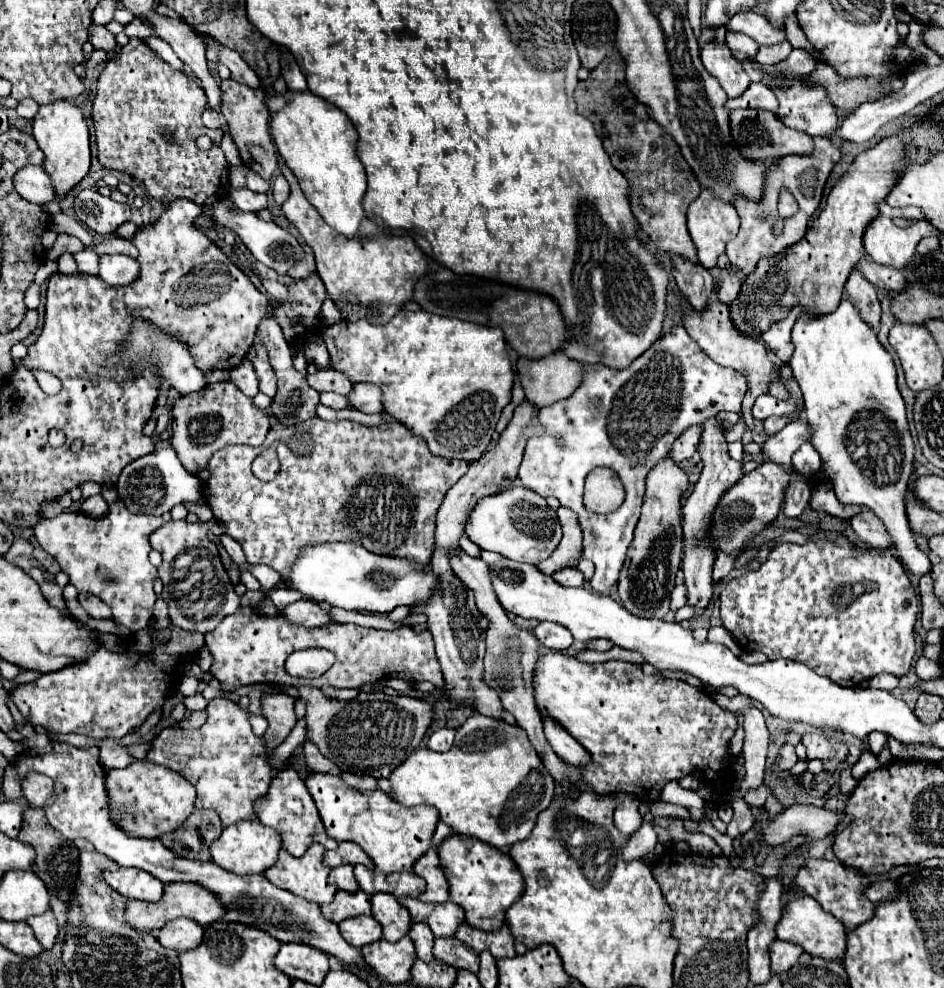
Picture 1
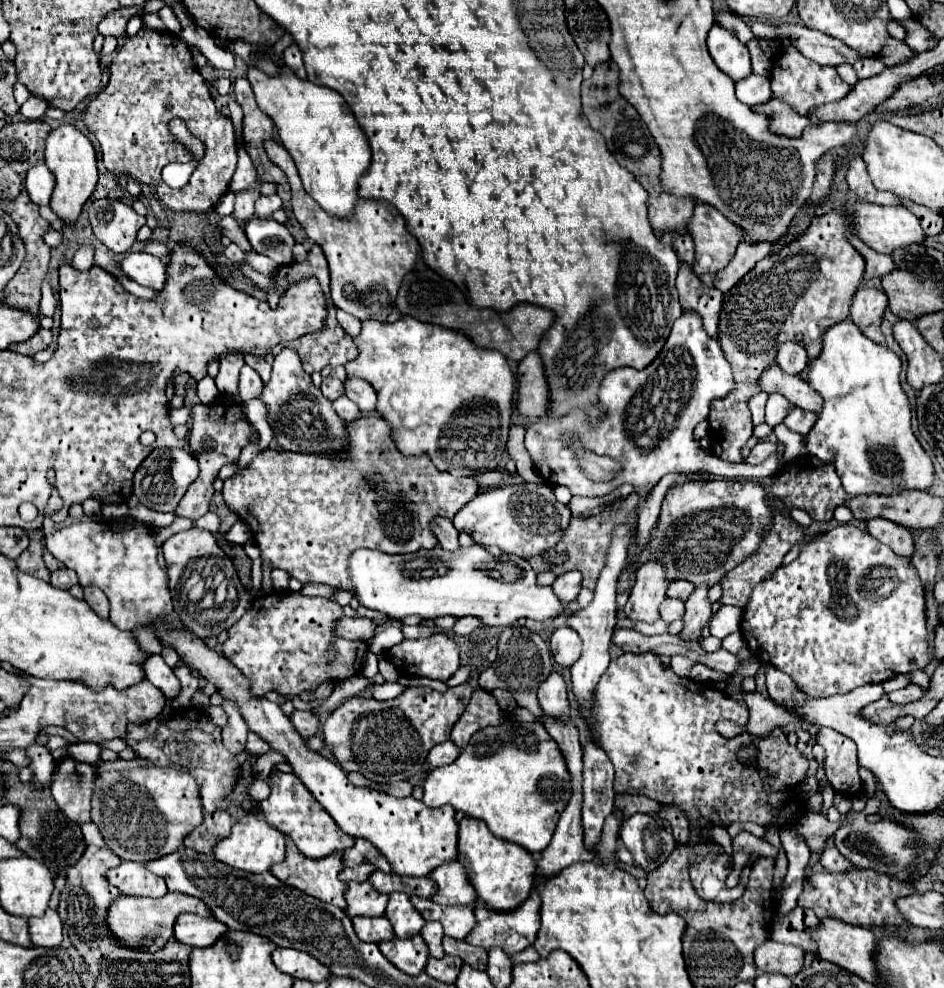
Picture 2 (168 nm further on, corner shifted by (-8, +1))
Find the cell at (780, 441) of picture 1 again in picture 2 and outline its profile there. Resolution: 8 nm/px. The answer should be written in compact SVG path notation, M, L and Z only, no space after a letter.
M759 441L753 449L751 449L751 455L747 457L747 463L751 465L761 465L767 457L771 457L773 453L779 453L781 449L781 443L779 441Z

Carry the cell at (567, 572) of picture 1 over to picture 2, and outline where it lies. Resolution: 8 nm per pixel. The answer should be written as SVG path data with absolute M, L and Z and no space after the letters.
M567 571L567 573L559 575L551 587L563 601L573 601L573 599L577 599L577 595L583 587L581 581L583 581L583 577L579 571Z

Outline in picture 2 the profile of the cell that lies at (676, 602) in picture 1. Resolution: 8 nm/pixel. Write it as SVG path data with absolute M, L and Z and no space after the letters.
M667 597L663 603L661 603L661 619L665 619L667 623L673 623L675 619L683 617L685 613L685 603L681 599L671 599Z

